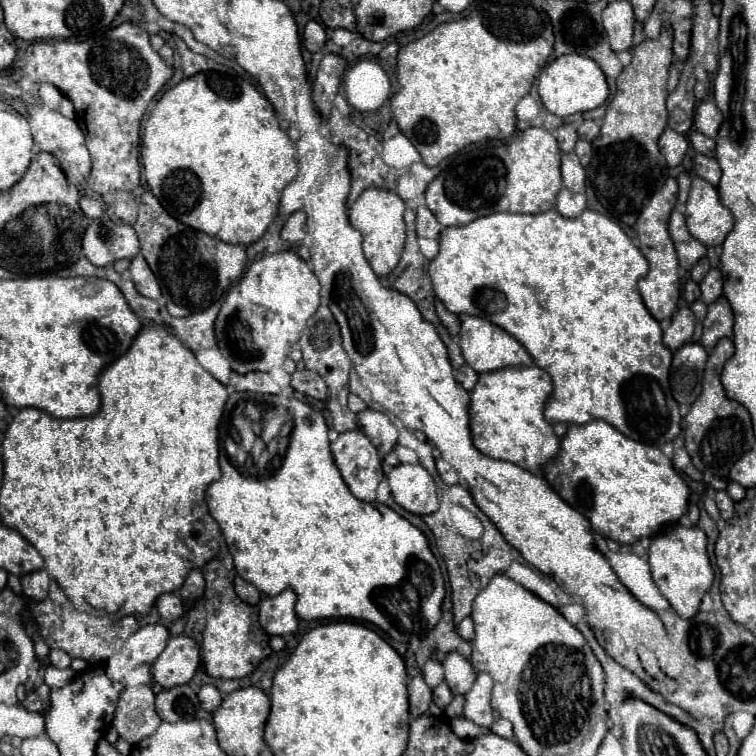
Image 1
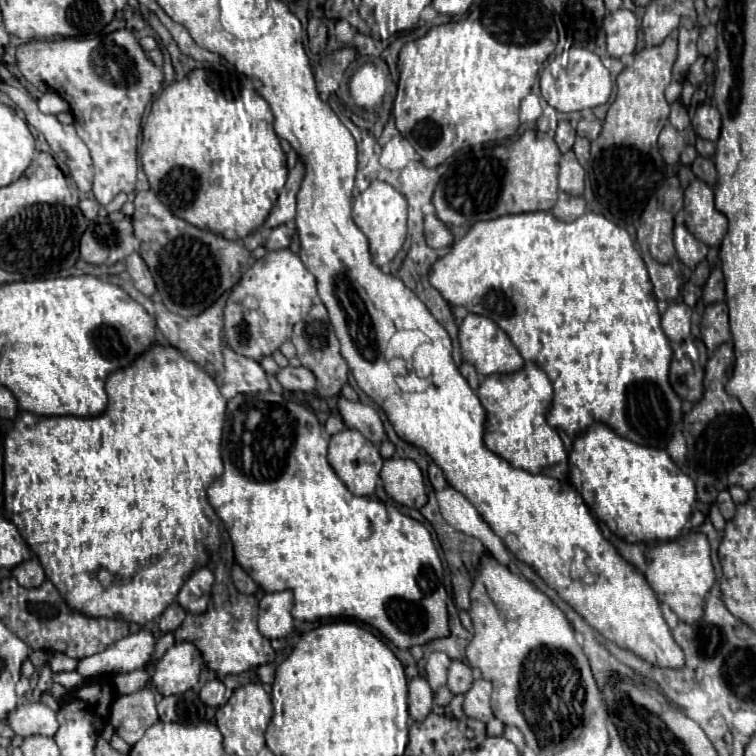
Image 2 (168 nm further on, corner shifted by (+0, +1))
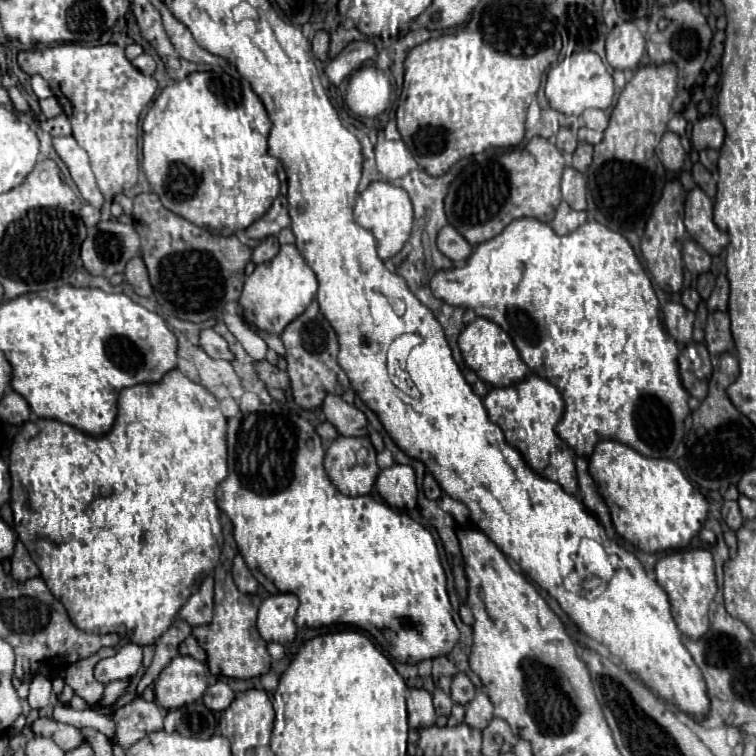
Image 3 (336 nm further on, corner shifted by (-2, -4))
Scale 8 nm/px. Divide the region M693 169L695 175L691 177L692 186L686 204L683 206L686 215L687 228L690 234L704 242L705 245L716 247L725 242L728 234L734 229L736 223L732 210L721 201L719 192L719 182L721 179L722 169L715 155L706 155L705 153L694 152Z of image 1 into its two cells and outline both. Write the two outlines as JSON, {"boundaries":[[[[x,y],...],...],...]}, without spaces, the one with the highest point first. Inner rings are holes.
{"boundaries":[[[[694,152],[693,169],[695,175],[704,177],[712,185],[719,187],[722,169],[715,155],[706,155],[705,153]]],[[[699,175],[691,179],[690,194],[683,206],[687,228],[705,245],[712,247],[711,244],[716,244],[719,247],[734,229],[735,216],[721,201],[719,187]]]]}

